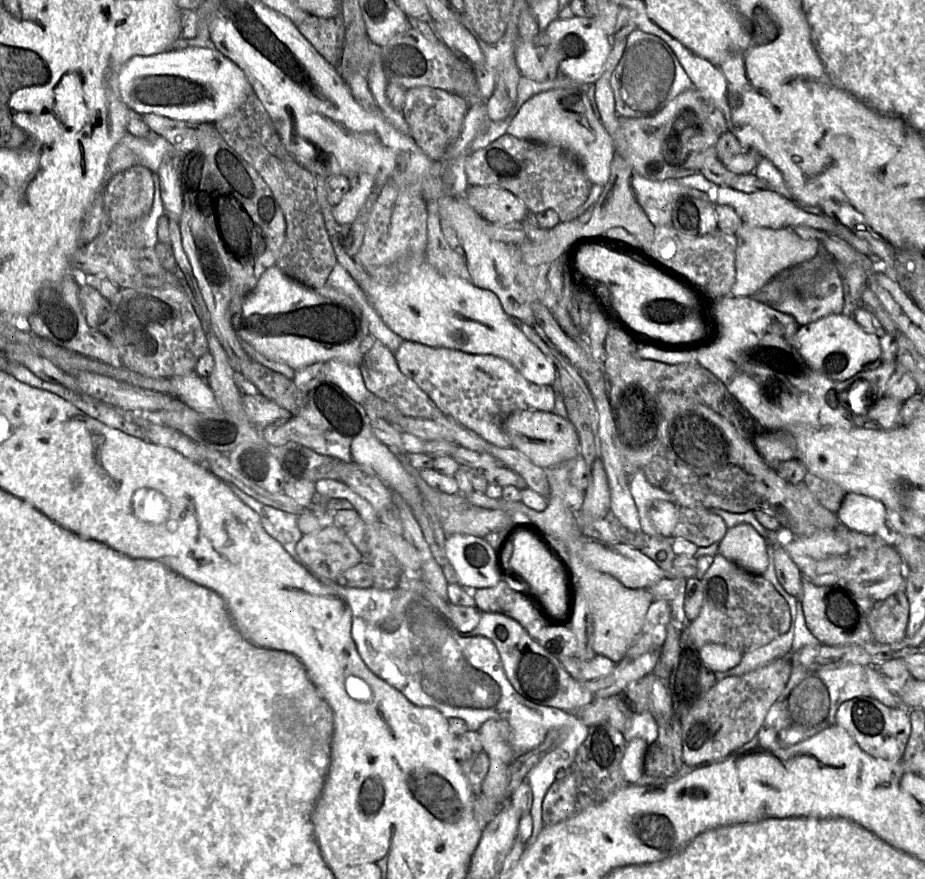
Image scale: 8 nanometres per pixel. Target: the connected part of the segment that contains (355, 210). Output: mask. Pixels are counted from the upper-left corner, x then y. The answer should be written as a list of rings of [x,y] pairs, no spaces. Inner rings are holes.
[[[368,173],[354,174],[348,179],[349,190],[333,208],[334,217],[339,225],[353,222],[376,190],[375,178]]]

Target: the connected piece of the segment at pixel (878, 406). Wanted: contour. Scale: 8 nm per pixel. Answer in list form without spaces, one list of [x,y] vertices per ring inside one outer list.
[[[884,396],[874,401],[864,414],[853,415],[852,420],[856,427],[891,430],[905,425],[900,419],[902,404]]]

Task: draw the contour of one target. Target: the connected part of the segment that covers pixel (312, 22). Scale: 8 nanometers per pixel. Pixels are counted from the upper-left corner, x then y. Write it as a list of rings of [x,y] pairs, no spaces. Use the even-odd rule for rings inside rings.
[[[307,14],[300,22],[294,22],[298,31],[314,49],[331,65],[337,68],[342,57],[345,26],[340,15],[322,18]]]

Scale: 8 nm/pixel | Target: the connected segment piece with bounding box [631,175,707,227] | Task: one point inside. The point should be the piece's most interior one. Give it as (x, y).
(656, 198)

